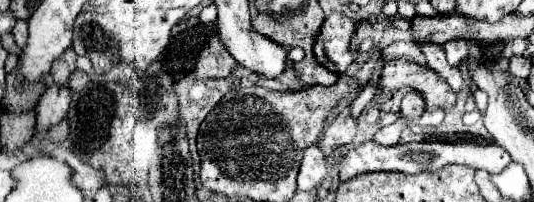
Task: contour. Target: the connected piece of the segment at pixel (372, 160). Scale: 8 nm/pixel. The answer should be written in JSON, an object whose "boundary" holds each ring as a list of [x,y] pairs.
{"boundary":[[[367,141],[355,149],[349,149],[337,159],[339,181],[349,181],[363,173],[375,171],[399,171],[399,173],[433,173],[441,171],[441,167],[461,163],[473,169],[485,169],[491,175],[503,173],[503,169],[511,163],[509,153],[499,145],[479,145],[479,143],[441,143],[441,141],[423,141],[423,143],[405,143],[405,145],[391,145],[383,147],[375,141]]]}

